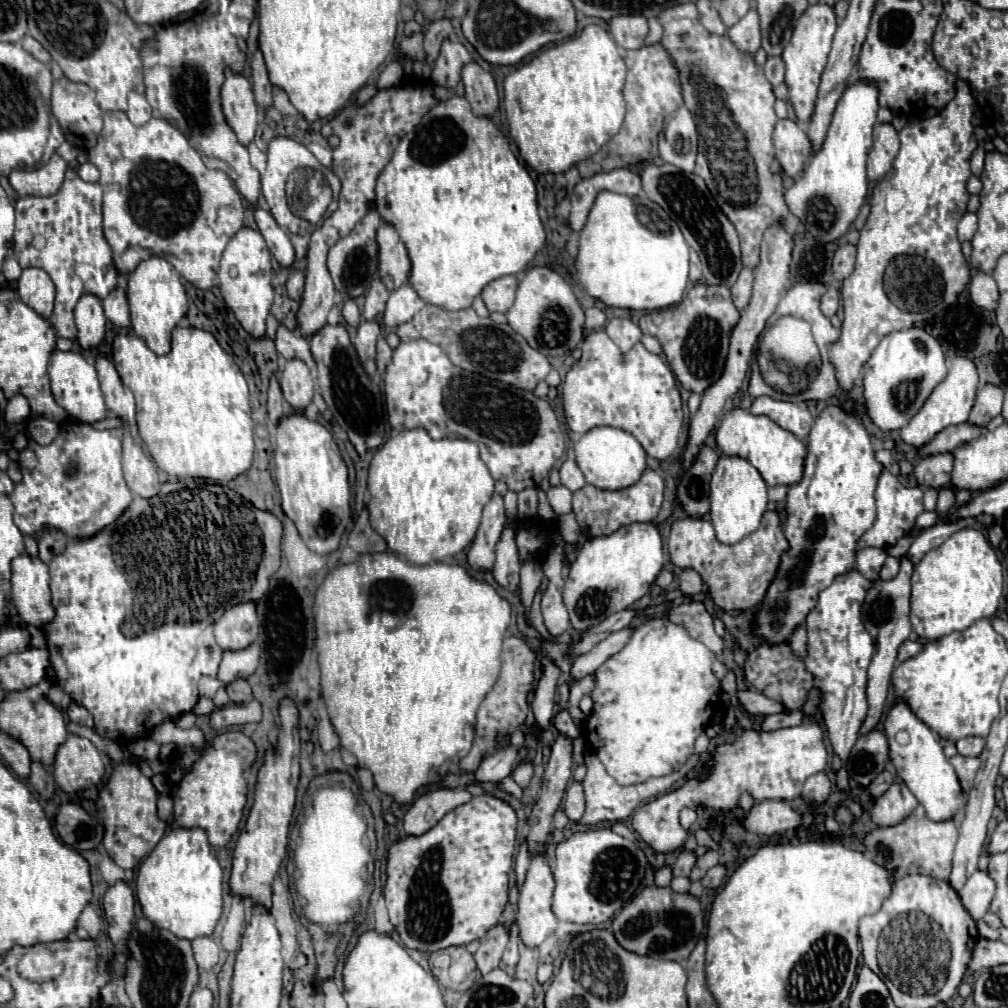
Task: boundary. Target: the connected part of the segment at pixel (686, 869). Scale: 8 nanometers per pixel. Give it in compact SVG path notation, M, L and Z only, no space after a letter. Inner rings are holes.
M682 850L682 852L678 854L674 866L672 866L674 876L690 876L690 870L694 868L694 864L696 864L696 856L694 856L694 852L690 852L690 850Z

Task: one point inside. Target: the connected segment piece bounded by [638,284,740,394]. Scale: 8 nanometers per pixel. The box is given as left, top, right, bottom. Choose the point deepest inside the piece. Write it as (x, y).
(707, 315)

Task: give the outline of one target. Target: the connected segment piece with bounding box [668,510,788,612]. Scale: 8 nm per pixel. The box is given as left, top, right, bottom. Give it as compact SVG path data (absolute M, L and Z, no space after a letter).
M766 510L762 516L762 526L748 534L734 546L726 546L716 540L712 522L682 518L672 522L668 536L668 554L670 562L676 568L694 568L704 578L714 604L726 612L732 610L752 610L762 604L770 582L778 572L782 554L788 550L788 540L782 532L778 512Z

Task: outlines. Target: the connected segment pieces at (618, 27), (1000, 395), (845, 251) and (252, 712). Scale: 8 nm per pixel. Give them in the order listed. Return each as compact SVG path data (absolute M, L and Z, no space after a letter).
M616 16L610 20L610 32L618 46L626 50L640 48L648 34L648 22L644 16Z
M986 384L984 388L978 390L976 404L972 408L968 422L984 428L994 416L998 416L1002 412L1002 402L1004 402L1004 390L1000 386Z
M844 244L836 250L834 254L834 262L832 262L832 272L836 276L836 280L844 280L852 274L854 270L854 260L856 260L856 248L852 244Z
M252 700L248 704L226 704L210 714L210 726L216 730L228 730L230 726L242 726L262 720L260 702Z

